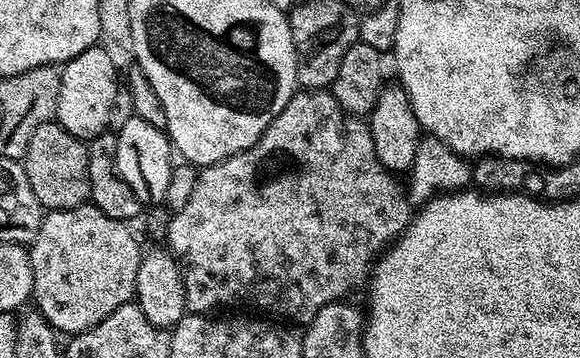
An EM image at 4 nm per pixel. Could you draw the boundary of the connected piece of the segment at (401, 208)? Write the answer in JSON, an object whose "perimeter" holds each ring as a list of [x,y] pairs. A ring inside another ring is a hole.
{"perimeter":[[[297,91],[282,107],[282,111],[266,127],[266,131],[253,145],[235,153],[234,156],[220,161],[217,165],[205,165],[199,170],[194,195],[190,195],[190,203],[186,207],[172,213],[172,222],[166,238],[167,248],[173,257],[180,262],[180,272],[184,274],[186,287],[186,303],[188,313],[211,314],[219,305],[253,305],[261,309],[261,314],[273,318],[285,317],[285,322],[301,321],[307,323],[318,315],[322,307],[332,301],[347,298],[348,292],[355,285],[363,286],[369,280],[374,262],[381,252],[388,248],[396,238],[408,229],[414,216],[414,207],[408,202],[405,186],[398,182],[397,174],[392,173],[378,159],[374,151],[374,139],[367,124],[359,116],[349,115],[328,91]]]}

